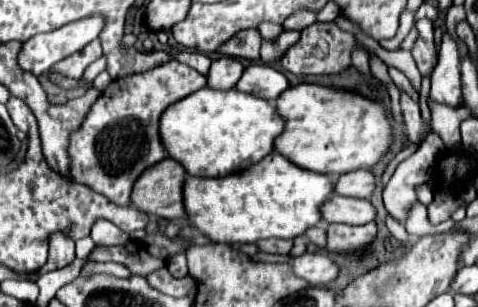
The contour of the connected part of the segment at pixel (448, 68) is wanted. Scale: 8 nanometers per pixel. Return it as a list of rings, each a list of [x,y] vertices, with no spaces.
[[[450,34],[442,36],[440,58],[432,72],[430,98],[444,104],[460,104],[460,58]]]

